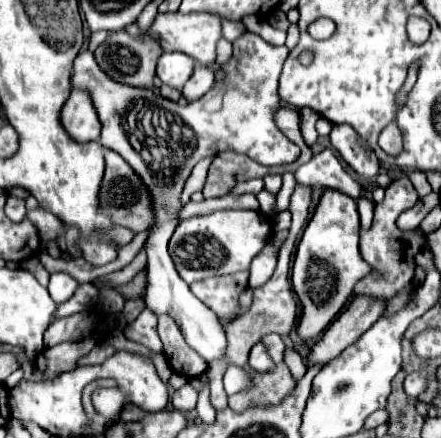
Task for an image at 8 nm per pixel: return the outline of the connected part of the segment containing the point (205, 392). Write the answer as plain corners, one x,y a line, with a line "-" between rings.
205,374
199,376
199,380
205,384
203,390
199,390
199,402
197,402
197,414
203,422
213,422
215,420
215,408
209,402
209,380

